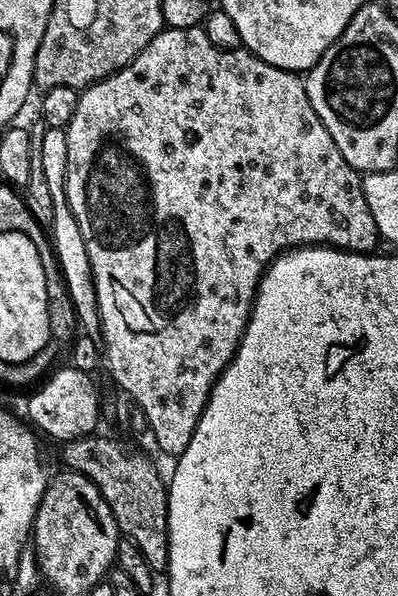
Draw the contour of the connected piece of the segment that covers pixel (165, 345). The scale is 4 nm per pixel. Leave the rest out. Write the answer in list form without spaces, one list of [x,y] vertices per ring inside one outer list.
[[[200,26],[190,29],[165,27],[164,31],[159,32],[126,67],[115,72],[113,76],[107,76],[105,80],[100,80],[97,84],[92,84],[89,88],[85,88],[80,92],[78,110],[74,110],[74,118],[70,118],[66,129],[66,194],[68,195],[70,210],[78,222],[78,230],[82,230],[82,238],[86,238],[86,254],[90,254],[90,270],[94,278],[98,310],[100,311],[99,339],[102,341],[103,363],[105,365],[108,363],[108,372],[112,375],[113,382],[121,388],[119,391],[125,397],[128,395],[133,400],[133,405],[145,415],[148,423],[147,431],[156,439],[157,446],[166,455],[172,456],[171,458],[179,458],[186,450],[186,446],[202,418],[212,388],[216,385],[216,377],[224,373],[224,367],[234,358],[242,334],[248,325],[248,317],[252,315],[252,303],[256,300],[256,288],[260,285],[260,279],[264,277],[268,265],[280,253],[294,248],[331,246],[342,248],[345,252],[372,252],[375,249],[375,244],[378,244],[380,240],[378,226],[374,226],[374,217],[370,214],[370,206],[366,206],[366,194],[362,194],[361,173],[354,171],[350,166],[350,162],[346,162],[346,158],[342,158],[342,150],[338,150],[338,146],[334,146],[334,138],[330,138],[330,130],[326,130],[322,118],[318,118],[314,106],[310,106],[310,98],[306,94],[303,79],[295,72],[283,72],[280,68],[262,62],[262,58],[258,58],[253,52],[247,50],[227,52],[218,46],[214,46],[214,42],[210,42],[210,38],[206,38],[204,29]]]

